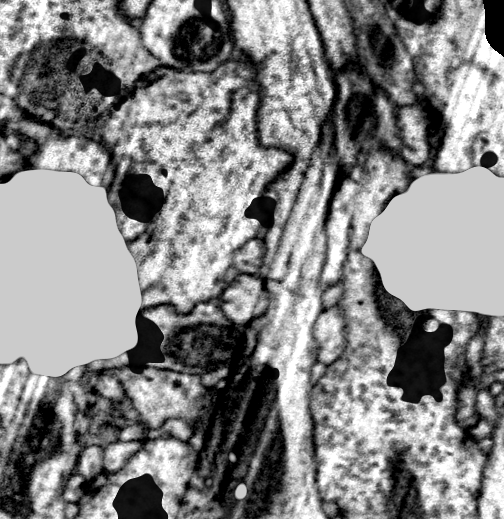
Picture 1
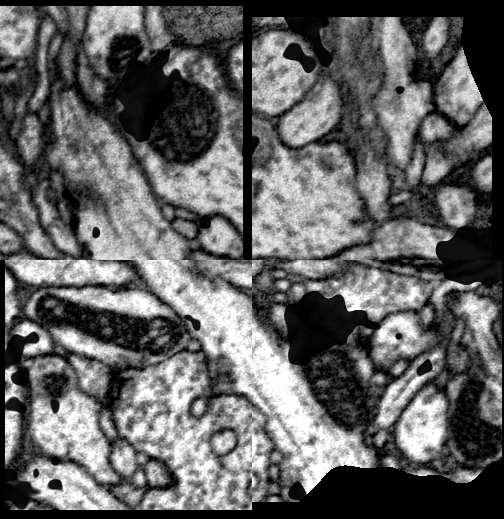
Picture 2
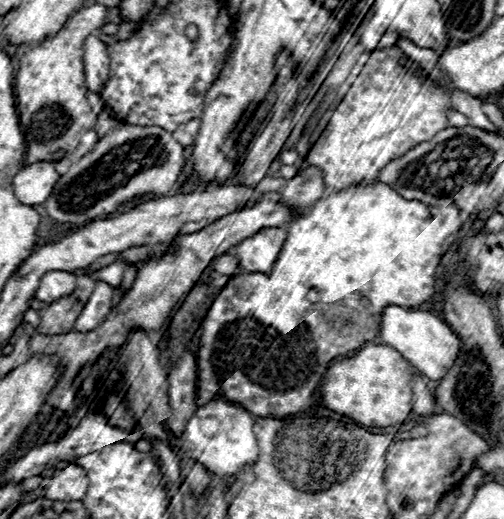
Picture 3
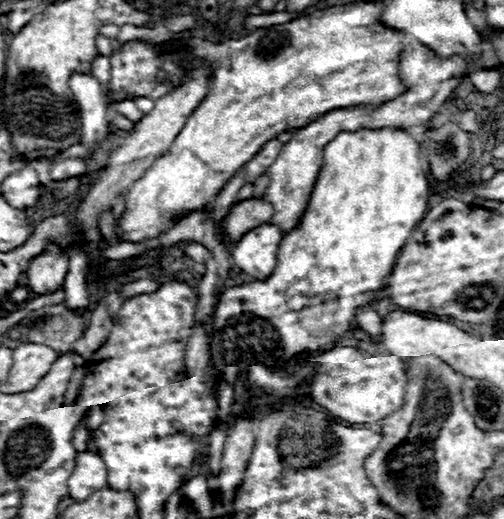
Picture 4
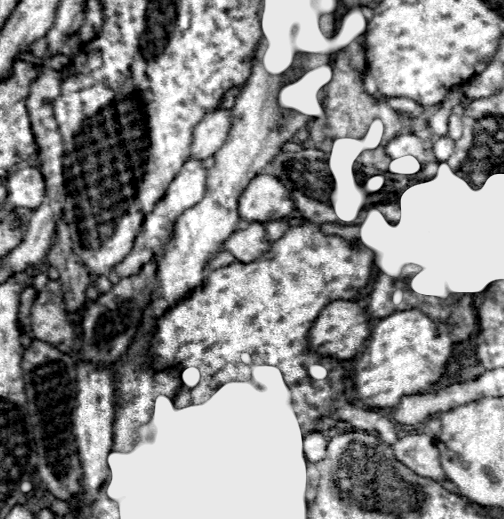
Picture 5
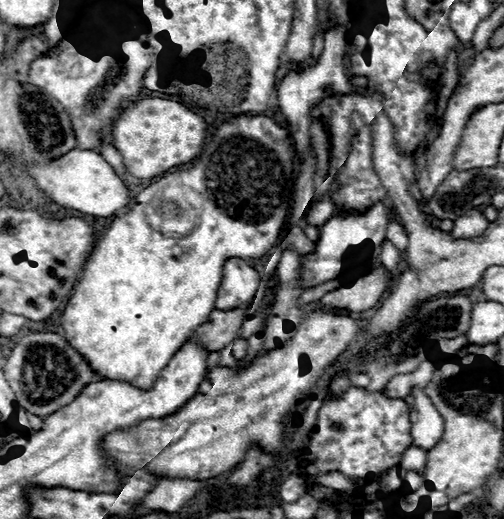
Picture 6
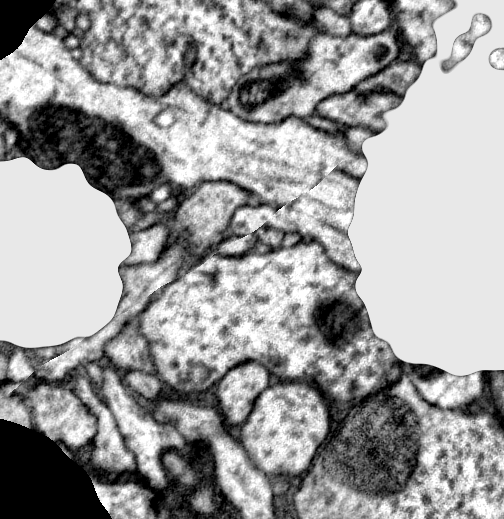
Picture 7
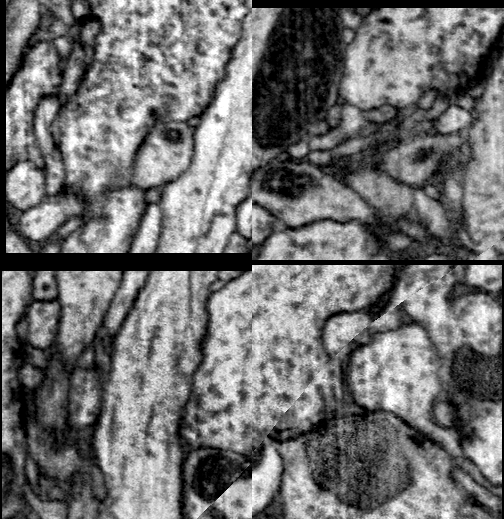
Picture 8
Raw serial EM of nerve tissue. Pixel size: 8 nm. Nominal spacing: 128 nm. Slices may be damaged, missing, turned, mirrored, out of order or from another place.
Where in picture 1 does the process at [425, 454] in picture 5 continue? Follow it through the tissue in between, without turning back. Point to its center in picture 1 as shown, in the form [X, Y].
[0, 108]

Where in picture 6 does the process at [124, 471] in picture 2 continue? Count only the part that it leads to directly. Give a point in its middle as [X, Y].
[426, 425]

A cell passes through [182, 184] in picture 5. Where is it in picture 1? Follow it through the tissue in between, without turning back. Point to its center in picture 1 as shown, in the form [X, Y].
[337, 226]

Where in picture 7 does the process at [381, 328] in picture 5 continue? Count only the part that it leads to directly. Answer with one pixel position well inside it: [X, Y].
[288, 423]

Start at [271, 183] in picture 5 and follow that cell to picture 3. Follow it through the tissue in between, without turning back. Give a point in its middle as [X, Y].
[259, 252]

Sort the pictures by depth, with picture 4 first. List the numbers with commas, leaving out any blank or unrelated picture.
4, 6, 3, 2, 7, 8, 1, 5

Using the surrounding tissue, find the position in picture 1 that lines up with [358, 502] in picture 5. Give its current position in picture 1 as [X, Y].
[59, 48]

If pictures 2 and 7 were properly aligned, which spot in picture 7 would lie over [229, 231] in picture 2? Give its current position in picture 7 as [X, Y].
[234, 256]

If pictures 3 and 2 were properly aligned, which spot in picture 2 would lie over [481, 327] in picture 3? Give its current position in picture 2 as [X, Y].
[385, 103]

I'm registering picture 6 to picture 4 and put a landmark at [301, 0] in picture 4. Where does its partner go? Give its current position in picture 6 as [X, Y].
[199, 498]

